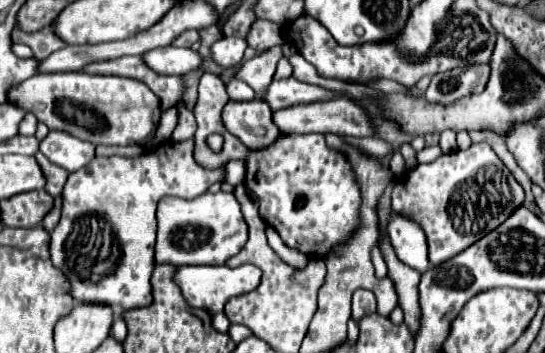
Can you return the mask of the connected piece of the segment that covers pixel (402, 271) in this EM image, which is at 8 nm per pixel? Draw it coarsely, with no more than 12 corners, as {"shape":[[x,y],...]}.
{"shape":[[381,234],[379,248],[405,324],[419,332],[419,272],[407,268]]}

